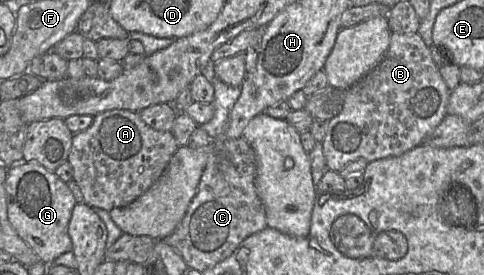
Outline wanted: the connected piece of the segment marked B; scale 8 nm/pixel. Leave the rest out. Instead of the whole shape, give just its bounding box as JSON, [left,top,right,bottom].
[321,32,451,172]

